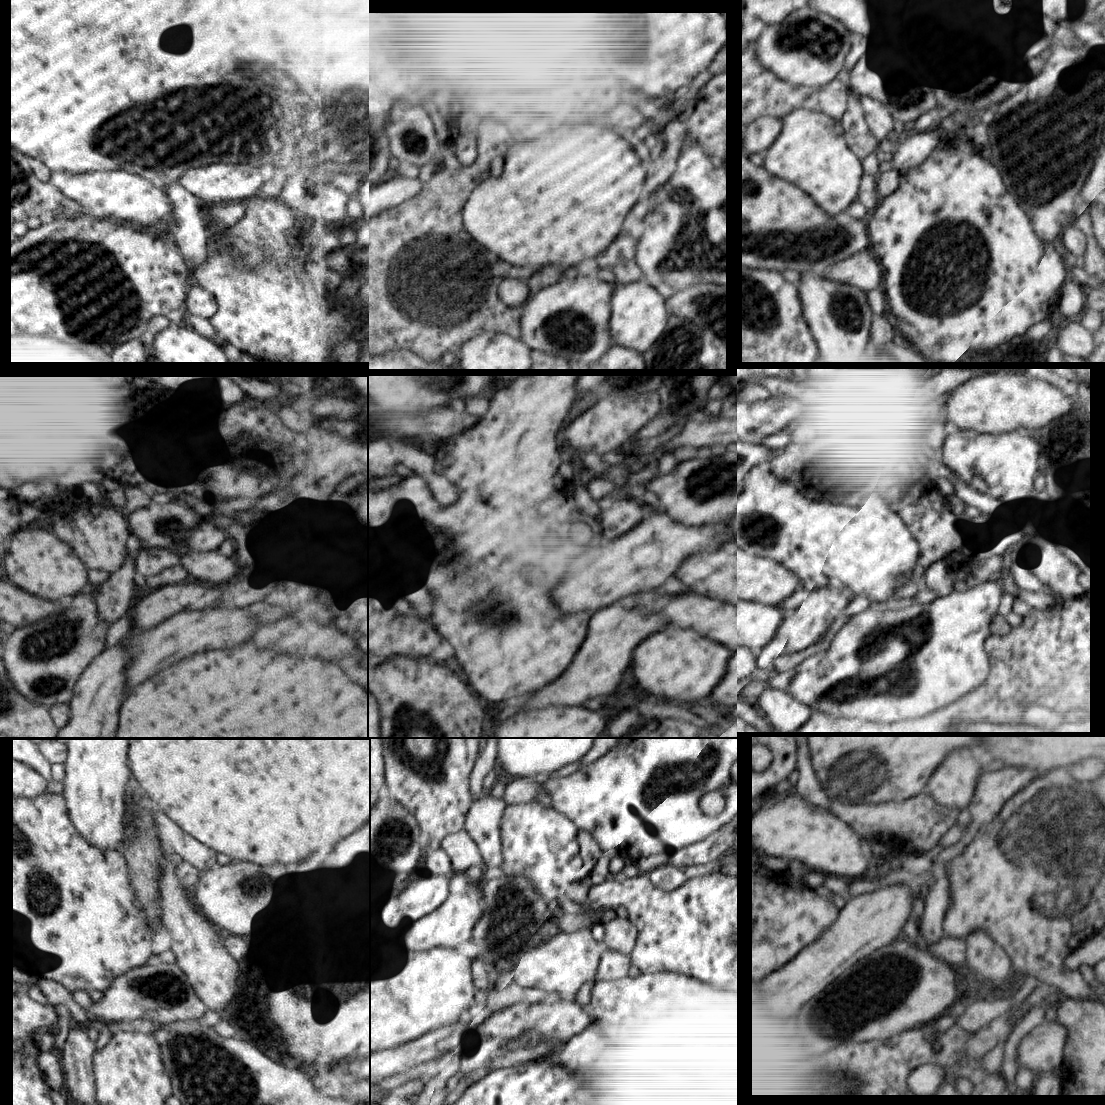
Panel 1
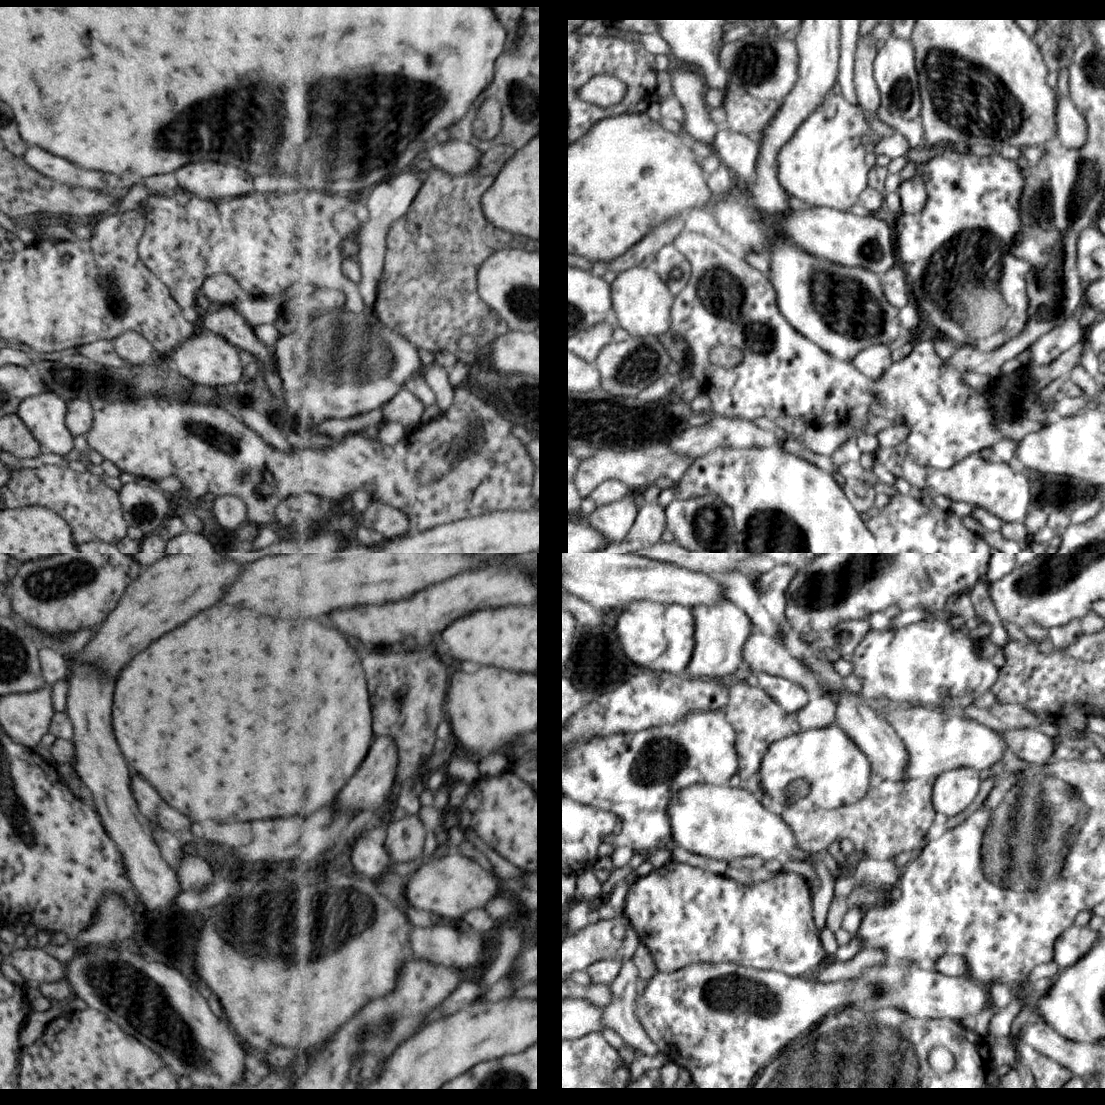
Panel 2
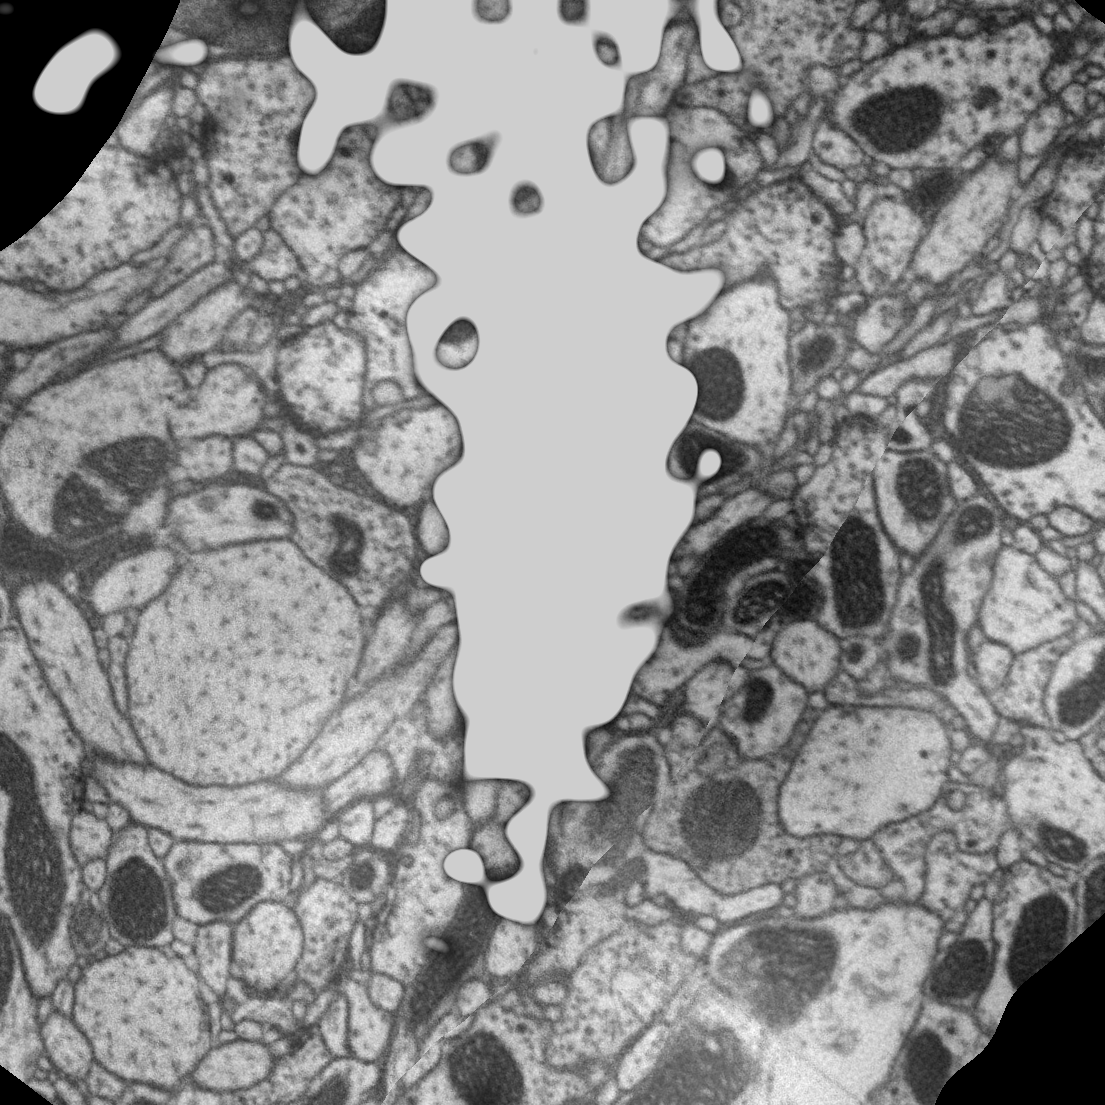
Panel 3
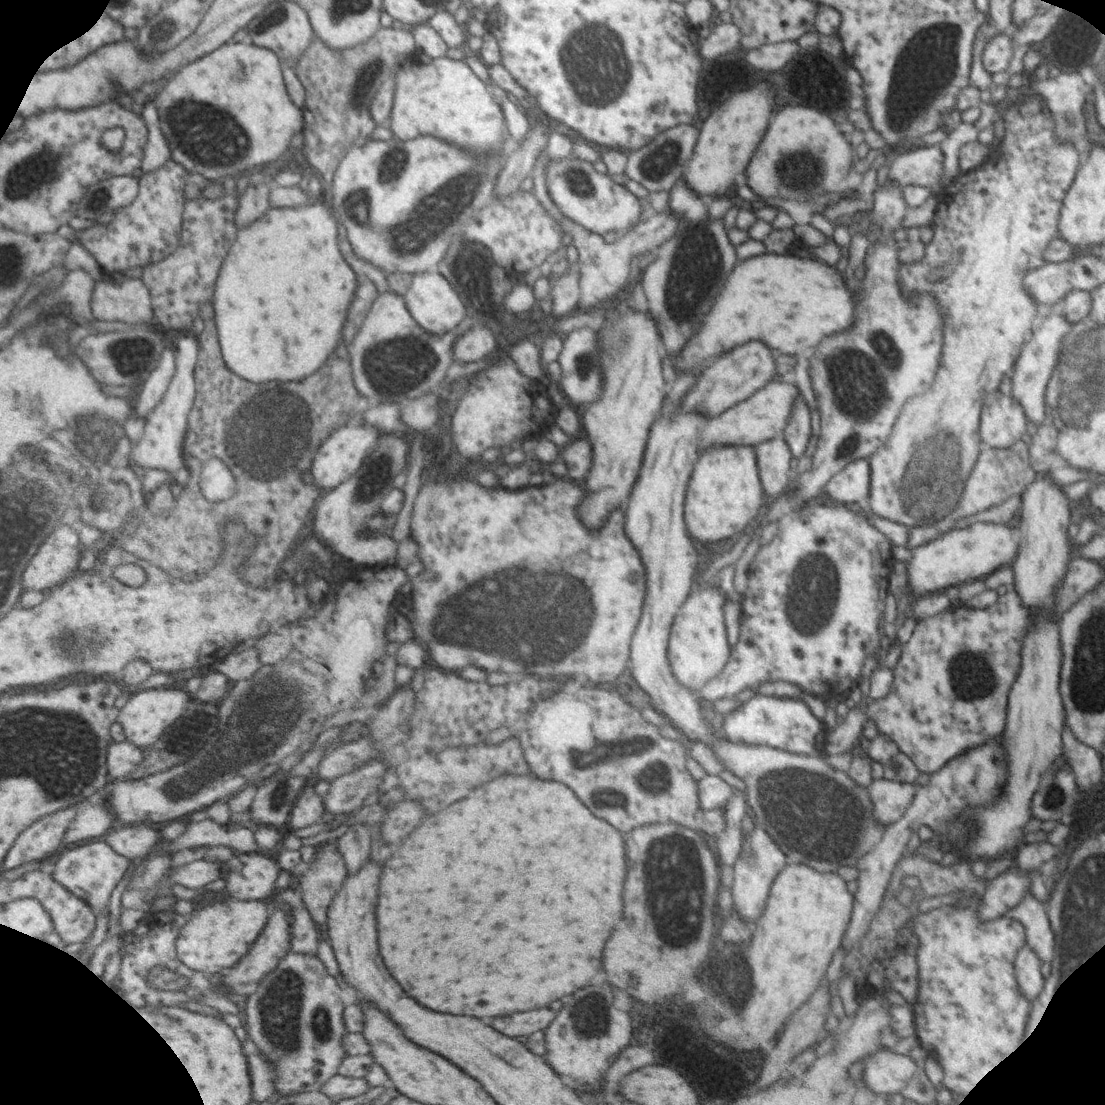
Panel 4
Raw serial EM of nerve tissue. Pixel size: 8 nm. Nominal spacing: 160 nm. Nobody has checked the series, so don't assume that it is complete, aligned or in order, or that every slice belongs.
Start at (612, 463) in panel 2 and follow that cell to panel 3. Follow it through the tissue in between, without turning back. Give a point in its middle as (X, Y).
(751, 502)

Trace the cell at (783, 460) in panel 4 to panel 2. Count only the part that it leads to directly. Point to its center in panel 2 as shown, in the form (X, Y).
(722, 629)

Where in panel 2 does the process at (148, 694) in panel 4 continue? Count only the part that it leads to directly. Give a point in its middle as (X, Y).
(208, 360)

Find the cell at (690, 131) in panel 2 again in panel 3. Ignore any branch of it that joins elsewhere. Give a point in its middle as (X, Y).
(937, 601)

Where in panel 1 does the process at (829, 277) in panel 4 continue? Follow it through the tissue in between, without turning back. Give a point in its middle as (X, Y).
(854, 537)

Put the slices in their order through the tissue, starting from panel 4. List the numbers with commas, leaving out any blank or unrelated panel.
4, 1, 3, 2

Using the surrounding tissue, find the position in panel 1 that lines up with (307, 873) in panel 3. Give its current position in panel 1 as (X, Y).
(126, 571)

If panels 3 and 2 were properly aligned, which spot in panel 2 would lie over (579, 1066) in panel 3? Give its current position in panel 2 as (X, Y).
(160, 227)

